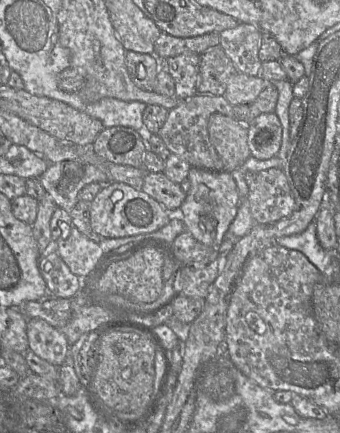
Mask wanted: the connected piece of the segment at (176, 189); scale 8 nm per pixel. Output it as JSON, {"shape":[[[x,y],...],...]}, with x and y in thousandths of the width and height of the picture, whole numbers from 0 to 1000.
{"shape":[[[432,397],[415,439],[503,492],[521,492],[547,455],[532,427],[503,418],[479,397]]]}

